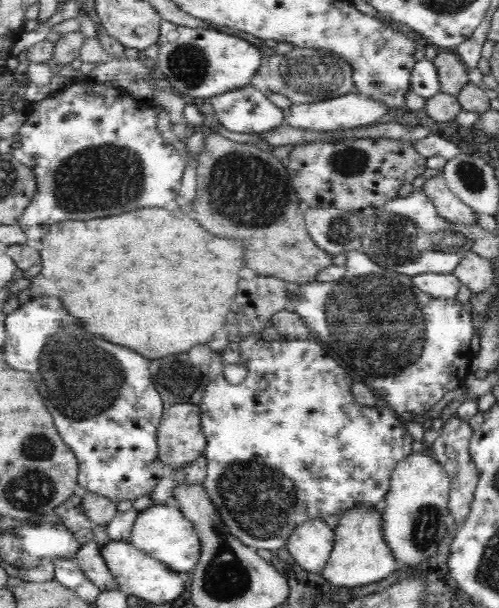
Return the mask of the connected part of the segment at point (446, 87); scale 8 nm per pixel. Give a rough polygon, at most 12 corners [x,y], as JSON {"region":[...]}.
{"region":[[453,50],[432,59],[440,92],[457,95],[470,81]]}

